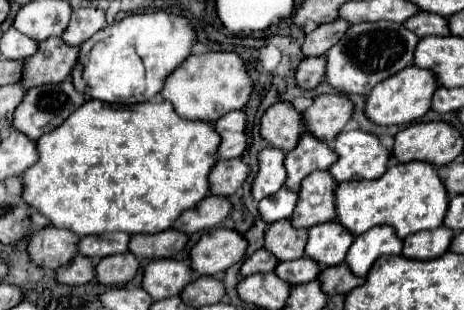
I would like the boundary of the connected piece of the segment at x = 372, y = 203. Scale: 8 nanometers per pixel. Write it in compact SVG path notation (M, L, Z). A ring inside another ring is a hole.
M413 161L413 163L393 163L379 179L373 181L347 181L339 183L333 193L335 199L335 219L353 235L361 235L367 229L375 225L391 225L397 233L399 239L405 239L411 233L425 231L425 229L435 229L441 225L443 215L447 211L447 191L437 177L437 171L433 165L425 165L423 161Z

